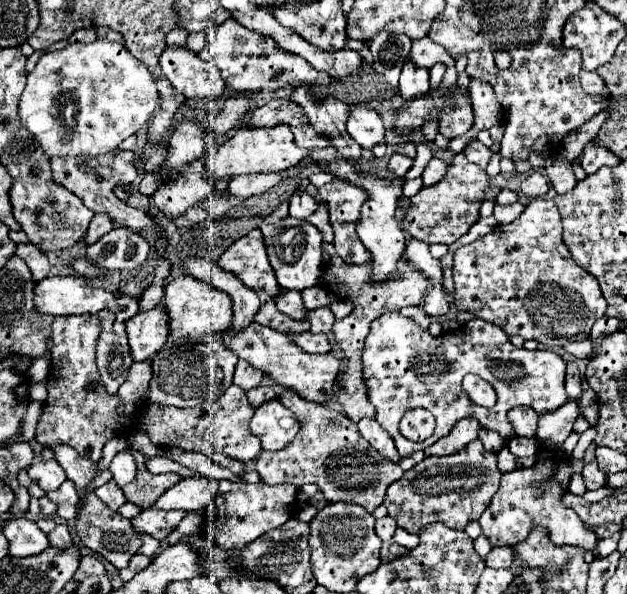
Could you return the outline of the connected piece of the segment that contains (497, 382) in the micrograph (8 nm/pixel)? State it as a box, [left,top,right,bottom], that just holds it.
[363,312,567,456]

